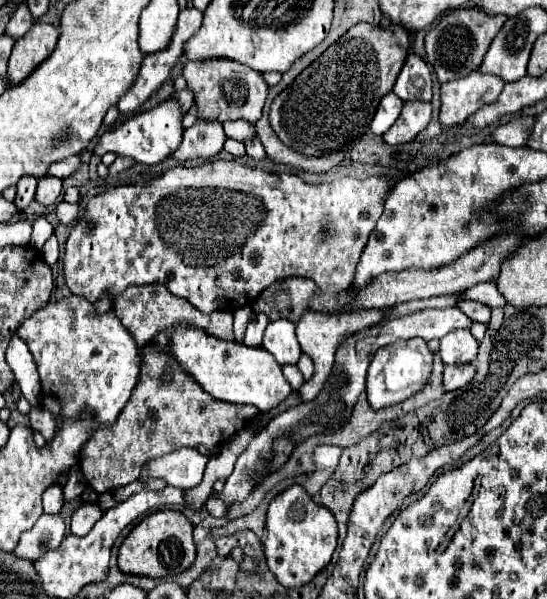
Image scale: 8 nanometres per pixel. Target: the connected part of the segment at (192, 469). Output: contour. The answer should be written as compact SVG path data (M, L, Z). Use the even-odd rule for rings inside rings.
M180 448L148 460L140 474L140 480L148 482L154 478L164 478L168 486L194 488L202 481L208 460L210 454L202 454L196 448Z

